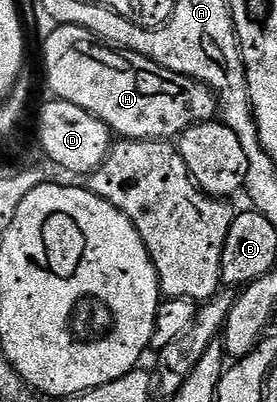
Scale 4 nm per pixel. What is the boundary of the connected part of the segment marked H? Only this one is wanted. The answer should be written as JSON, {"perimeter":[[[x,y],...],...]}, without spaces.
{"perimeter":[[[57,25],[45,37],[45,77],[49,80],[49,89],[54,98],[58,101],[75,103],[75,107],[83,107],[91,115],[99,118],[108,129],[113,130],[118,138],[128,139],[131,141],[160,141],[162,139],[177,139],[185,129],[190,129],[193,125],[198,125],[200,121],[212,121],[218,116],[219,102],[216,93],[212,89],[197,81],[193,77],[188,77],[182,73],[171,71],[159,63],[155,63],[151,58],[145,57],[142,53],[135,53],[132,49],[120,50],[116,47],[110,47],[106,42],[97,38],[91,31],[87,31],[78,25]]]}

